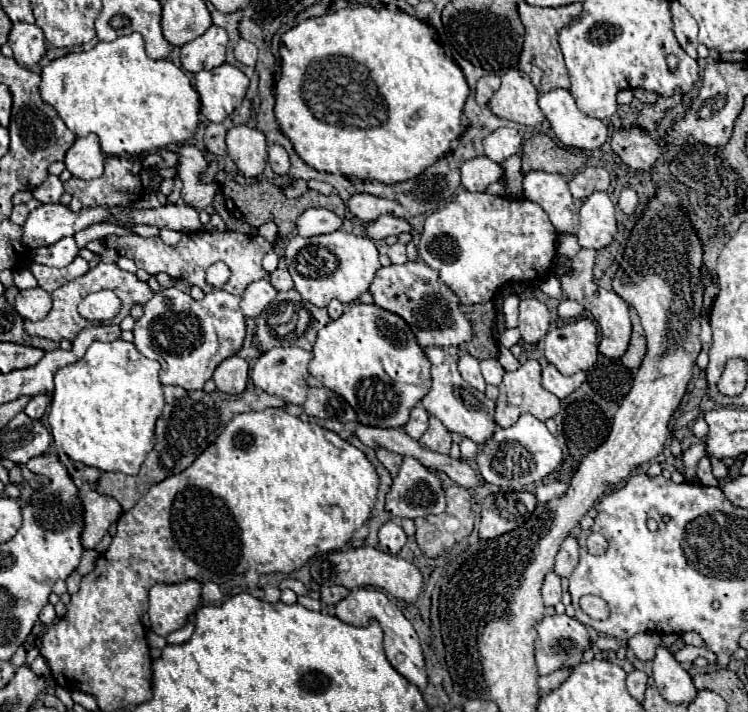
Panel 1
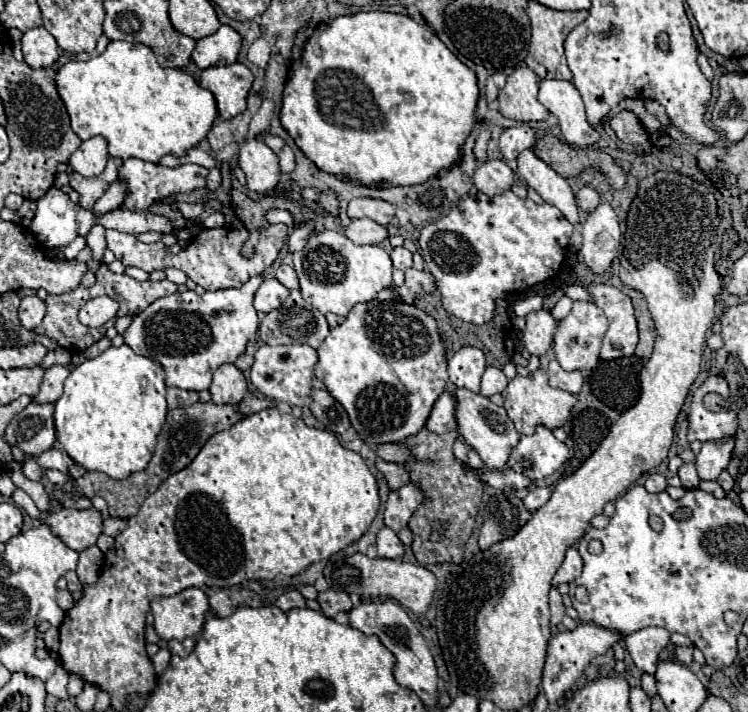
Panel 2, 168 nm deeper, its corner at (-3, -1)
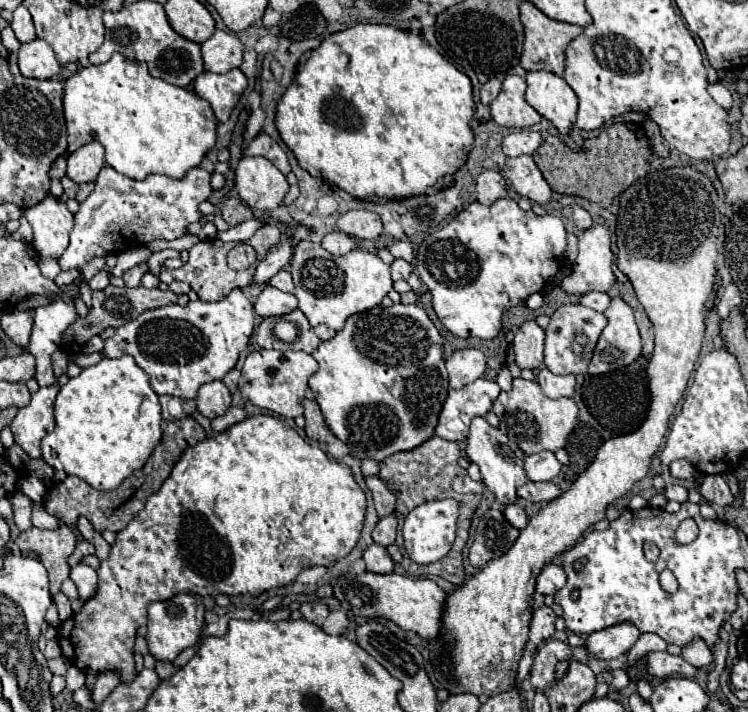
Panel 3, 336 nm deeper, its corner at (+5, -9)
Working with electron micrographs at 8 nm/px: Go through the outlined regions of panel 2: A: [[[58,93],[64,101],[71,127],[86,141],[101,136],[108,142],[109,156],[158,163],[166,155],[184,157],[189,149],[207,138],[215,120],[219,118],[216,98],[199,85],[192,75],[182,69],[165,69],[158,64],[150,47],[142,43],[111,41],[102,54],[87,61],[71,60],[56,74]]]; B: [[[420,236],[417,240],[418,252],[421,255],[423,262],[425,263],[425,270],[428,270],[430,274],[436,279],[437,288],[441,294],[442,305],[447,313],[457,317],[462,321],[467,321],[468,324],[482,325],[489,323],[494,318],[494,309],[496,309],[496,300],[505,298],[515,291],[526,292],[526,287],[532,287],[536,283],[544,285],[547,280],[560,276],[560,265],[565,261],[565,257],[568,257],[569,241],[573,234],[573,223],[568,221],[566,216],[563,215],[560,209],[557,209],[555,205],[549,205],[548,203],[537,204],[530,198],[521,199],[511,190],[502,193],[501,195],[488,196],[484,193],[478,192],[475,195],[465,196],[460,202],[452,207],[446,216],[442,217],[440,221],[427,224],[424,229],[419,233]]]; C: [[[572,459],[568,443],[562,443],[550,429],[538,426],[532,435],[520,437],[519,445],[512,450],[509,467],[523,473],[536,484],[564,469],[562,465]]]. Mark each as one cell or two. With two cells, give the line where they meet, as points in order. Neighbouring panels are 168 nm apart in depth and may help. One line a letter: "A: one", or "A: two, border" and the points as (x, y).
A: one
B: one
C: one

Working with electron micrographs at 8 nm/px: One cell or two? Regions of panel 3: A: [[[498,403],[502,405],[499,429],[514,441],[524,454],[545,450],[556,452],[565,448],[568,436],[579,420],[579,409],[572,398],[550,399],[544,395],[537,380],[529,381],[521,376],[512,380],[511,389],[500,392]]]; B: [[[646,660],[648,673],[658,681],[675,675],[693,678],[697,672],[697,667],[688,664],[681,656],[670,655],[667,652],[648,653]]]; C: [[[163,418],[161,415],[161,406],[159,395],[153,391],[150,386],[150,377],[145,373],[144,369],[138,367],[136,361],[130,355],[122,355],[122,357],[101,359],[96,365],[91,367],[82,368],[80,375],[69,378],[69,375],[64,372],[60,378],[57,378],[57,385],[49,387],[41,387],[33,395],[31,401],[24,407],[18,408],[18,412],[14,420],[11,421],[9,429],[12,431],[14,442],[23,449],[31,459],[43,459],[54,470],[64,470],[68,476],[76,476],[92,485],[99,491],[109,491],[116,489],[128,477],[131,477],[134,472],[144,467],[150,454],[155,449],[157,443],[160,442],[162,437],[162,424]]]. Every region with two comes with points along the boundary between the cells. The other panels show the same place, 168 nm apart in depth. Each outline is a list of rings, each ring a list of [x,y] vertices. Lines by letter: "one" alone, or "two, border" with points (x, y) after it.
A: one
B: one
C: two, border (69, 378), (55, 396), (52, 409), (54, 428), (41, 439), (41, 456)

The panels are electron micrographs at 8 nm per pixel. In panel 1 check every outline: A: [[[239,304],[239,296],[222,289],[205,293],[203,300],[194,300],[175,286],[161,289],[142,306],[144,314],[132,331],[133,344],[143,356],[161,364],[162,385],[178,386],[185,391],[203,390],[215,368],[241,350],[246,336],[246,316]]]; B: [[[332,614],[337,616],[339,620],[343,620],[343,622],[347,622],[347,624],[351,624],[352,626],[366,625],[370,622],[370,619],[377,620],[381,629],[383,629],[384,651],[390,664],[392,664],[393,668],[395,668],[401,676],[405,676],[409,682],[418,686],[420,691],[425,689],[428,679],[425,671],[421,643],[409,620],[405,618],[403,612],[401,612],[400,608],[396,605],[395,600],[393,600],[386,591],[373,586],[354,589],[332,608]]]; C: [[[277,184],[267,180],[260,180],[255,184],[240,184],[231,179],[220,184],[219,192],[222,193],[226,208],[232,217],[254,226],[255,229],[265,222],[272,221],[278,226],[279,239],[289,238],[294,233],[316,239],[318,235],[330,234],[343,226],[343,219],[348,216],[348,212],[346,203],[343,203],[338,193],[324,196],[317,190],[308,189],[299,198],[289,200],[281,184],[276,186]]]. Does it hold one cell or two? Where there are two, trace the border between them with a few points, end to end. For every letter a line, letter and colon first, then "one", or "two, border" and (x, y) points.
A: one
B: one
C: two, border (344, 217), (327, 207), (309, 207), (296, 220), (295, 232)

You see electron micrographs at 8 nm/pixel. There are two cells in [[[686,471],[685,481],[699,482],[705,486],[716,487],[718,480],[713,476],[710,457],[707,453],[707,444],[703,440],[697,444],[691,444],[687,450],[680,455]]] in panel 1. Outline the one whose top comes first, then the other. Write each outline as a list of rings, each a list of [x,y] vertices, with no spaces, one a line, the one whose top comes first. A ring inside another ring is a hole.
[[[705,440],[697,442],[697,444],[691,444],[687,450],[682,452],[680,458],[684,463],[684,468],[686,468],[684,473],[685,481],[699,482],[698,477],[696,477],[696,466],[705,455],[708,455]]]
[[[708,455],[699,460],[696,466],[696,477],[698,477],[699,483],[705,486],[716,487],[718,485],[717,478],[713,476],[710,457]]]

